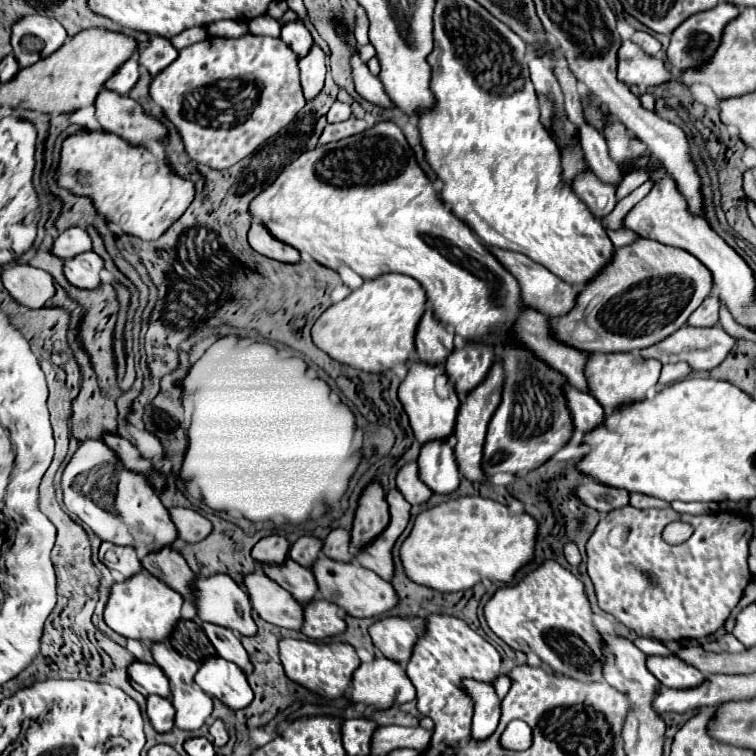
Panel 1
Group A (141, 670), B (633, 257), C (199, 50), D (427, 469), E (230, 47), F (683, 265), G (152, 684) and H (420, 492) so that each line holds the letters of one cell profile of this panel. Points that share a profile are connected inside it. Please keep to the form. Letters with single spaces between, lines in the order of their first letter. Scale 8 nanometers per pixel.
A G
B F
C E
D
H

